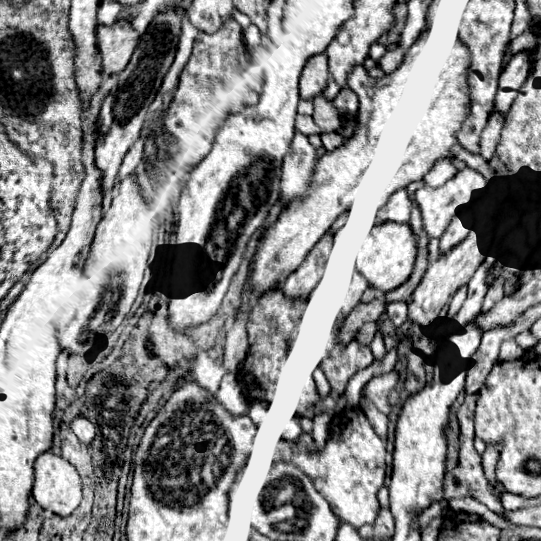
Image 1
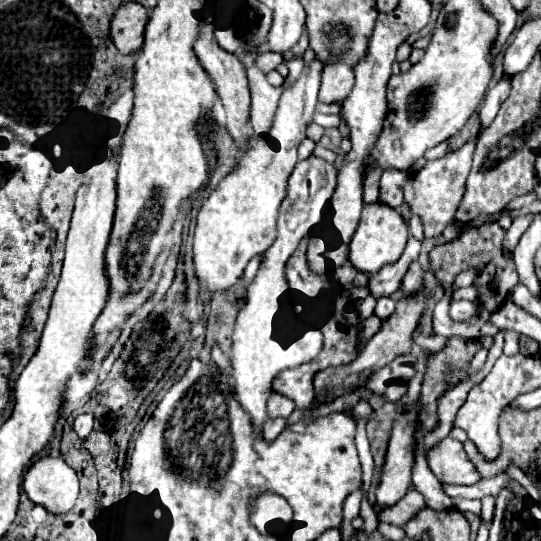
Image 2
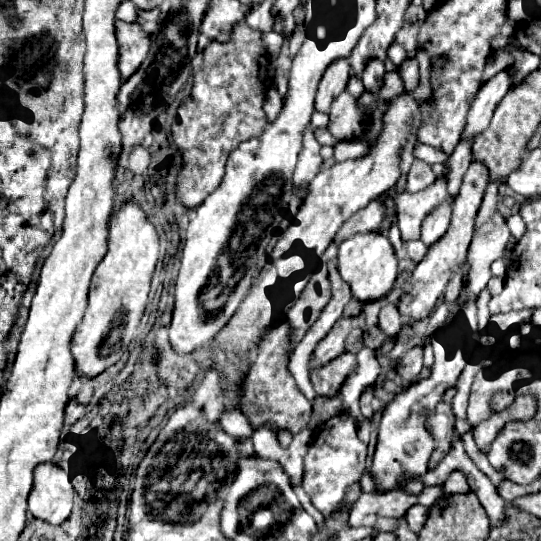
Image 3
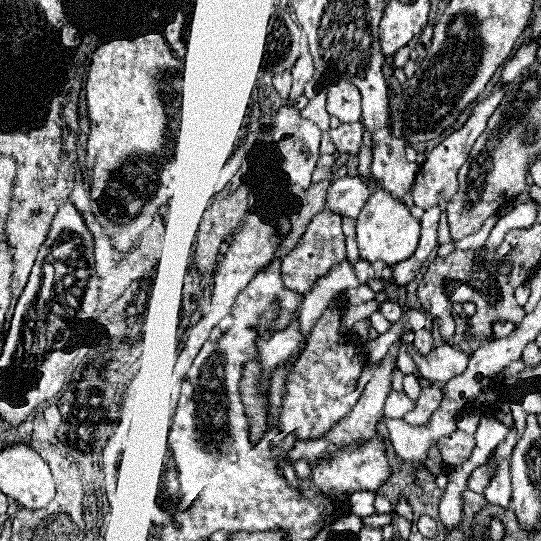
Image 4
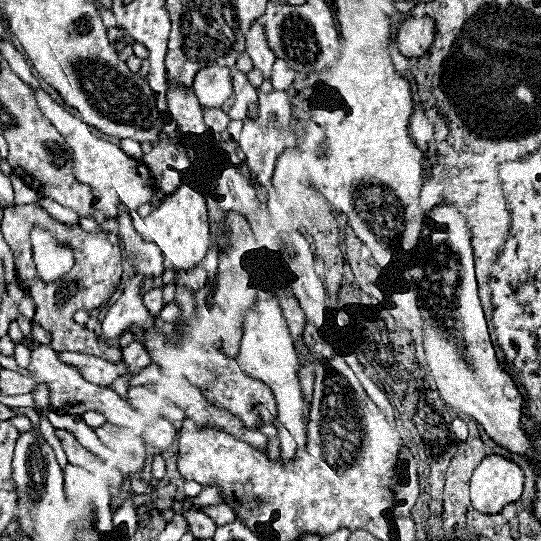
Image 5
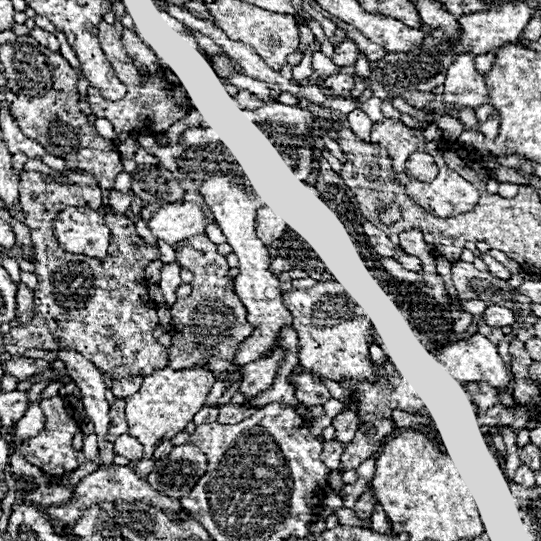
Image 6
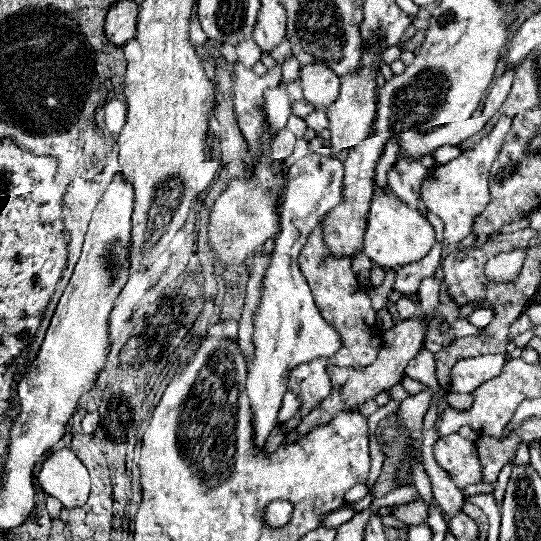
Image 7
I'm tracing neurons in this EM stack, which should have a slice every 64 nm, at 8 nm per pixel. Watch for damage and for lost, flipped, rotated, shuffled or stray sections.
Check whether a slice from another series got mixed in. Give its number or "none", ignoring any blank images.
6

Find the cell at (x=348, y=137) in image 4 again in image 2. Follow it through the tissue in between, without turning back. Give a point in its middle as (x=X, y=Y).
(x=325, y=121)

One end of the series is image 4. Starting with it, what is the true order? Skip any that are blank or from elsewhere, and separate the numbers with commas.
4, 5, 7, 2, 1, 3

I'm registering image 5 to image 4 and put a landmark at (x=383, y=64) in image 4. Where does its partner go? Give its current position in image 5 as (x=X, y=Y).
(x=163, y=52)

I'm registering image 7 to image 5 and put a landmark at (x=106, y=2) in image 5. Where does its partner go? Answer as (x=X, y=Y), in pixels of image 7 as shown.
(x=428, y=0)

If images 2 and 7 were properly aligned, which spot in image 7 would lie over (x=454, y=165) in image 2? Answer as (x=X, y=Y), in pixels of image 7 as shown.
(x=474, y=173)

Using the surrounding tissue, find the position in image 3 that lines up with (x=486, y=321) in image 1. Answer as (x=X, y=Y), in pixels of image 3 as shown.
(x=483, y=316)

